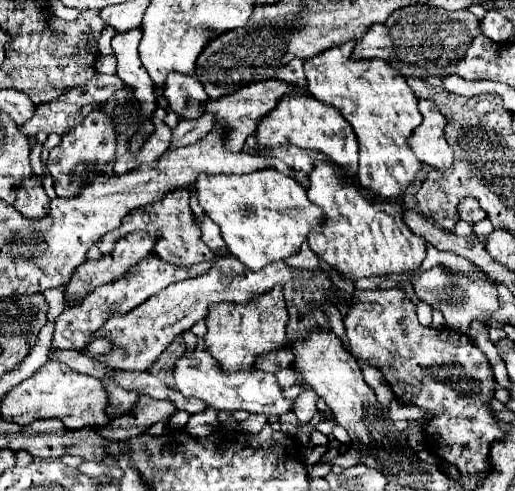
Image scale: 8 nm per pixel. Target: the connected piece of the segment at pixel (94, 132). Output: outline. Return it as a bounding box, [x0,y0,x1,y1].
[47,106,117,196]

